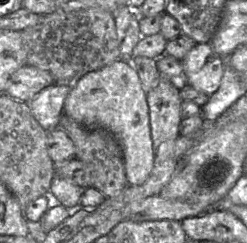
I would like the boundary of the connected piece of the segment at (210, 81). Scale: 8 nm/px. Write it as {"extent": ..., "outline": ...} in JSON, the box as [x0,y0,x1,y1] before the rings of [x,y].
{"extent":[182,43,225,95],"outline":[[[210,43],[196,44],[182,60],[188,85],[207,95],[212,95],[221,84],[225,61],[212,49]]]}

